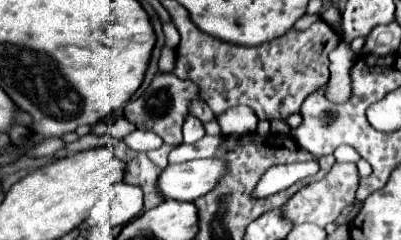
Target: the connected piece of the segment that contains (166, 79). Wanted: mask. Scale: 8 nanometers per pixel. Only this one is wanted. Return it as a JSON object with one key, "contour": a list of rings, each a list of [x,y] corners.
{"contour":[[[157,72],[155,78],[151,80],[149,88],[141,94],[141,98],[131,100],[125,106],[125,118],[129,122],[133,122],[137,128],[145,128],[145,130],[159,134],[165,144],[179,146],[181,144],[181,126],[183,126],[185,118],[191,114],[189,104],[197,98],[199,98],[199,88],[195,88],[195,84],[191,84],[189,80],[179,80],[173,72],[167,72],[167,74]]]}

